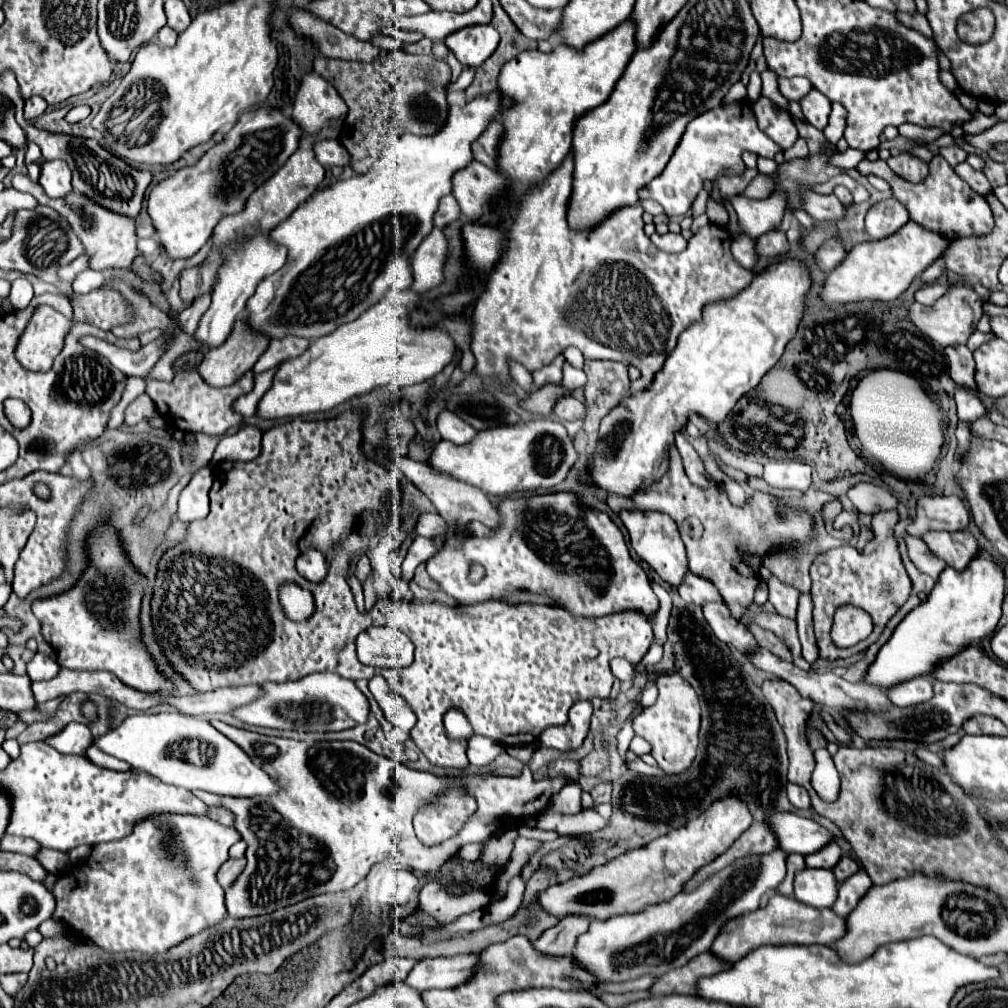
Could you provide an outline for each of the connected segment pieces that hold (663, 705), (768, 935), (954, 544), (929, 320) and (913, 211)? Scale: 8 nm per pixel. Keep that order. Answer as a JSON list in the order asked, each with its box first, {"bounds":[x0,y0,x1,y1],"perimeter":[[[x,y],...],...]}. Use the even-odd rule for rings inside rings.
[{"bounds":[633,672,701,774],"perimeter":[[[677,672],[673,674],[661,674],[657,678],[657,702],[649,708],[645,708],[633,722],[635,734],[647,738],[647,742],[653,746],[651,756],[657,760],[659,768],[665,774],[679,774],[691,766],[697,754],[699,744],[699,724],[701,724],[701,708],[699,698],[691,684],[683,680]]]},{"bounds":[711,894,847,962],"perimeter":[[[775,894],[765,908],[759,908],[745,918],[735,918],[735,922],[727,922],[721,930],[719,938],[713,942],[711,952],[727,962],[737,962],[745,958],[759,946],[781,946],[781,944],[833,944],[843,938],[847,932],[847,920],[837,916],[827,908],[813,908],[799,900],[785,898]]]},{"bounds":[921,532,979,570],"perimeter":[[[927,532],[921,540],[937,558],[955,570],[967,568],[979,550],[979,542],[969,532]]]},{"bounds":[907,284,983,346],"perimeter":[[[951,284],[947,286],[947,294],[941,296],[935,304],[931,306],[919,306],[917,302],[911,304],[907,318],[925,334],[929,336],[933,342],[941,344],[941,346],[955,346],[955,344],[965,344],[967,338],[971,336],[971,332],[975,332],[977,322],[983,316],[983,298],[967,286],[957,286]]]},{"bounds":[857,154,993,240],"perimeter":[[[939,154],[929,162],[927,178],[917,184],[897,178],[891,172],[887,162],[881,158],[875,162],[869,162],[867,158],[861,160],[857,164],[857,172],[891,178],[891,190],[899,198],[899,202],[903,202],[903,206],[907,206],[911,220],[921,222],[923,228],[939,232],[939,234],[947,236],[949,240],[957,240],[963,236],[983,236],[993,230],[993,212],[991,212],[987,200],[983,196],[979,196],[975,190],[971,190],[971,186],[963,178],[959,178],[955,174],[955,170],[951,166],[947,166],[947,160]]]}]

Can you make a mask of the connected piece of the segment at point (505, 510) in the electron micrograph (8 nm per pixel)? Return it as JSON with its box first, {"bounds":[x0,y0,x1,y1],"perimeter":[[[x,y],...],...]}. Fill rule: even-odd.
{"bounds":[427,492,659,618],"perimeter":[[[555,492],[545,496],[523,496],[509,494],[499,504],[499,526],[491,528],[489,536],[465,536],[465,542],[459,550],[443,548],[435,556],[427,560],[427,572],[433,580],[439,580],[439,586],[453,596],[461,606],[477,604],[485,600],[501,598],[505,592],[529,590],[535,594],[545,594],[555,598],[563,608],[571,610],[575,616],[607,616],[623,610],[639,610],[649,618],[659,608],[659,600],[651,590],[651,582],[643,568],[631,558],[627,544],[623,540],[617,524],[599,510],[591,510],[579,504],[573,492]],[[477,562],[485,568],[485,576],[481,582],[469,580],[471,564]]]}

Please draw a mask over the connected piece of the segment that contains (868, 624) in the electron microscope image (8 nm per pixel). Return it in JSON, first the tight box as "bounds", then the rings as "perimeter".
{"bounds":[833,605,873,646],"perimeter":[[[843,605],[837,610],[833,622],[833,638],[837,646],[855,646],[857,642],[865,640],[871,634],[871,630],[873,622],[865,610],[859,610],[851,605]]]}

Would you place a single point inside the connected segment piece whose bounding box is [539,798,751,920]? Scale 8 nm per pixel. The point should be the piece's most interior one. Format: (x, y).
(627, 884)

